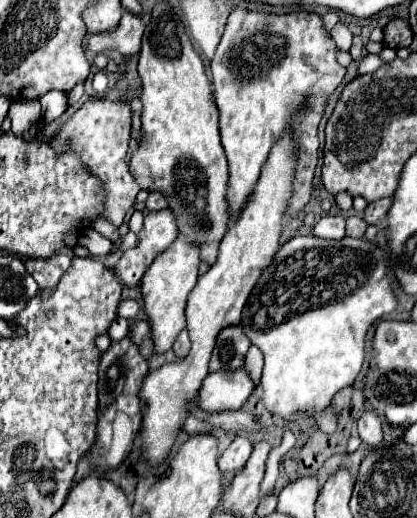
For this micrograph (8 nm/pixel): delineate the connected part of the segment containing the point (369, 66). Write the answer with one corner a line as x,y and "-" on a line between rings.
365,55
359,63
359,69
357,69
357,75
363,75
363,73
373,73
381,67
381,59
377,55

